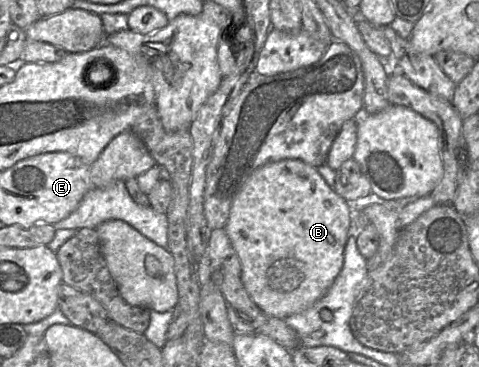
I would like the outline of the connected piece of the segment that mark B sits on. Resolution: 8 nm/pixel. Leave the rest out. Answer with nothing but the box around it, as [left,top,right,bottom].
[224,159,354,319]

